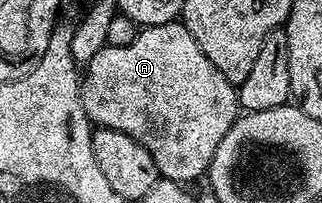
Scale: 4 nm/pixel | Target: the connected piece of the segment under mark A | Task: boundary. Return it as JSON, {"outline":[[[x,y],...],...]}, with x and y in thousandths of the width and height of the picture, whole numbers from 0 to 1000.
{"outline":[[[559,103],[429,148],[419,202],[407,202],[407,222],[370,222],[366,232],[329,222],[317,251],[295,261],[295,281],[283,281],[283,300],[258,350],[252,493],[280,611],[357,635],[370,655],[394,655],[394,675],[419,675],[419,695],[432,695],[432,714],[444,714],[444,734],[457,734],[457,754],[469,754],[488,818],[491,867],[565,911],[590,911],[587,901],[606,897],[621,862],[627,877],[646,847],[649,798],[668,773],[668,734],[680,734],[680,695],[693,695],[693,675],[705,675],[705,635],[717,635],[717,616],[736,591],[742,562],[736,429],[717,399],[705,399],[705,379],[693,379],[693,360],[680,360],[680,340],[668,340],[668,320],[655,320],[655,300],[643,300],[643,261],[630,261],[630,241],[618,241],[618,202],[606,202],[606,182],[593,182],[587,148]]]}

